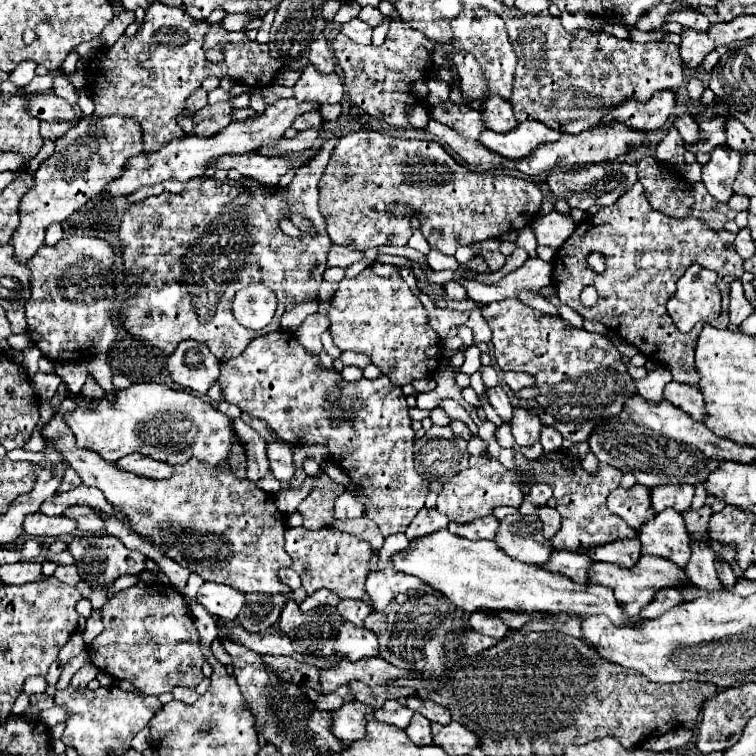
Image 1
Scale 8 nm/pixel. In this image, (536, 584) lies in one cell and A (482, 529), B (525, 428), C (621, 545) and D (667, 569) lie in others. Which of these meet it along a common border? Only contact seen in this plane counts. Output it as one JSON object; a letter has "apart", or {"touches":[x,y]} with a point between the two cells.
{"A":{"touches":[468,538]},"B":"apart","C":"apart","D":{"touches":[605,586]}}

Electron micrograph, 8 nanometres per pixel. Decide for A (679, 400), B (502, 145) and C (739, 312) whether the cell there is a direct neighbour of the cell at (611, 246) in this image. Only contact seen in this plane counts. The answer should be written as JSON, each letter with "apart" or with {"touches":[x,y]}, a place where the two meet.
{"A":{"touches":[684,383]},"B":"apart","C":{"touches":[728,299]}}

